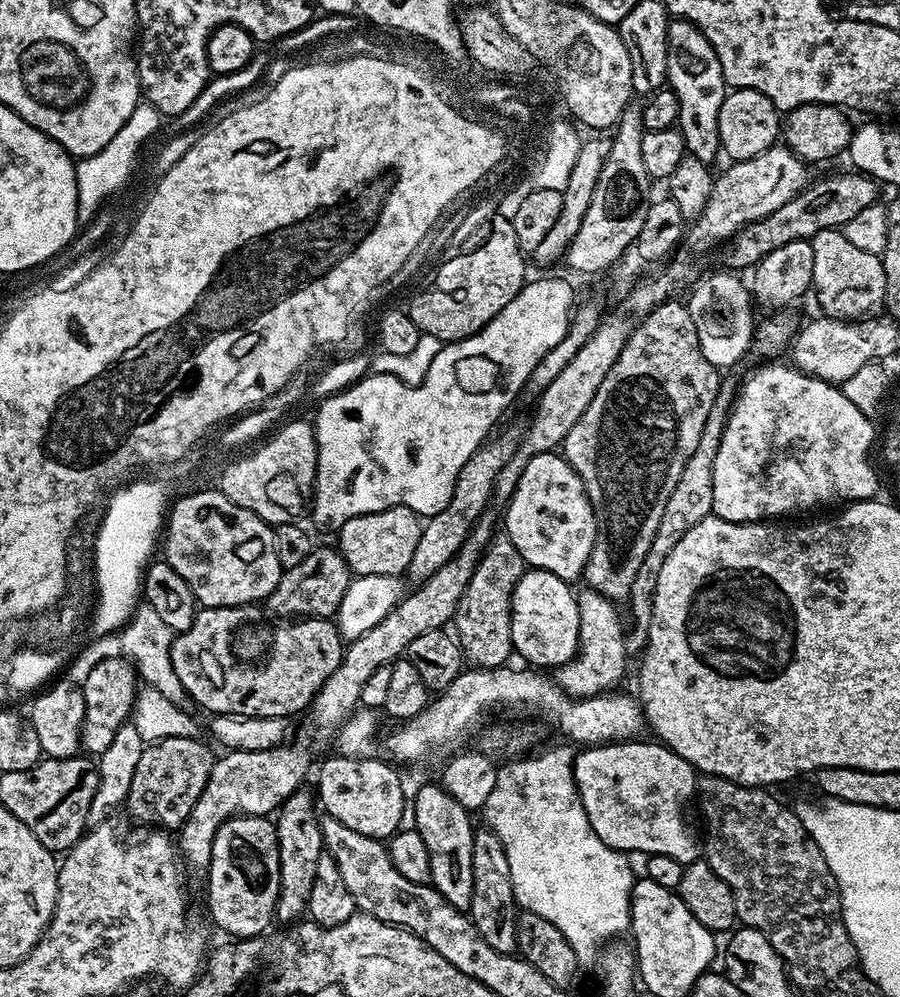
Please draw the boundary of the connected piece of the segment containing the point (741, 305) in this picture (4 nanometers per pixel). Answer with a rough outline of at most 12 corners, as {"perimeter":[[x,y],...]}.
{"perimeter":[[735,271],[686,297],[706,358],[727,370],[749,355],[754,299]]}

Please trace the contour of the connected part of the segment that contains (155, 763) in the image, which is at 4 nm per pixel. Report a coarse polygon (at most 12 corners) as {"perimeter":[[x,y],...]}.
{"perimeter":[[194,737],[145,743],[126,799],[176,830],[218,759]]}

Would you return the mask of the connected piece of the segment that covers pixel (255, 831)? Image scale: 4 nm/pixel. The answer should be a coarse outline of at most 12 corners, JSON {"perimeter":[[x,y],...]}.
{"perimeter":[[268,816],[216,830],[206,875],[213,925],[267,933],[280,893]]}

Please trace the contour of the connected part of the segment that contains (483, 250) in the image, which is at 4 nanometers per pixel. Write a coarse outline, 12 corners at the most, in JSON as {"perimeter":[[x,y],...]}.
{"perimeter":[[511,219],[409,304],[442,342],[483,333],[524,287]]}

